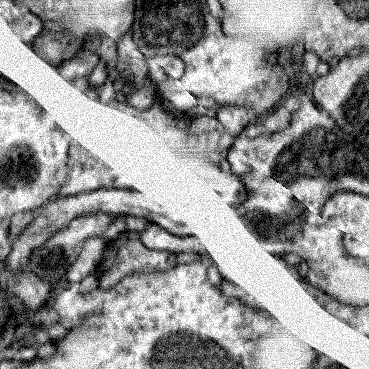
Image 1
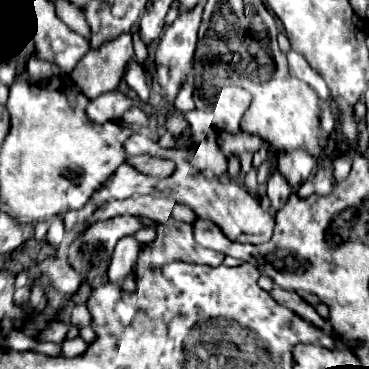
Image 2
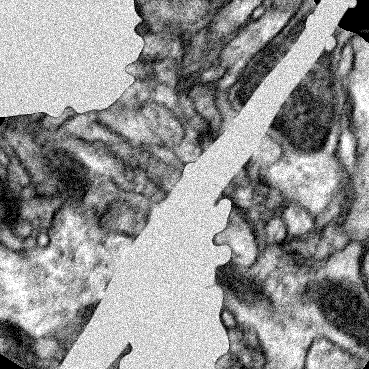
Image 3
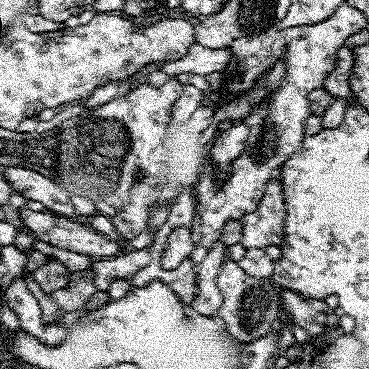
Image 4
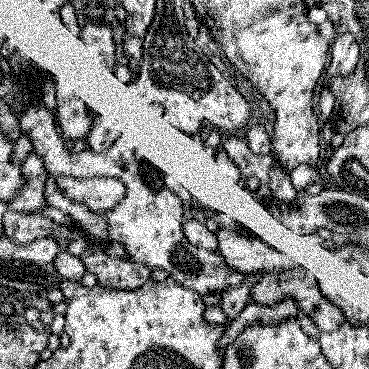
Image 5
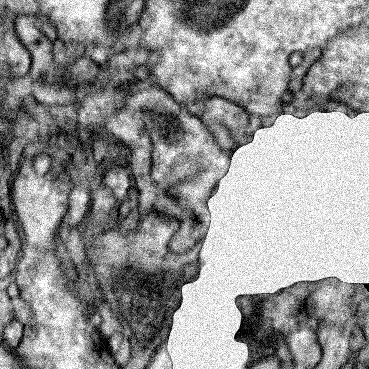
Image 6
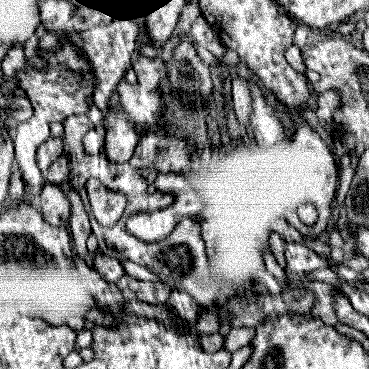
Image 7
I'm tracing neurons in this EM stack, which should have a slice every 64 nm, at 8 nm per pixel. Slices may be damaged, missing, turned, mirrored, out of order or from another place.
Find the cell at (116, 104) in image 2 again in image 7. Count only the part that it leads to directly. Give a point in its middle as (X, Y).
(46, 154)

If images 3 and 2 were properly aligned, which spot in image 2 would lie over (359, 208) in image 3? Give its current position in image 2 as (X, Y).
(341, 119)

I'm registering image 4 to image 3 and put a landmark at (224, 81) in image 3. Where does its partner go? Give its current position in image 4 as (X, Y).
(105, 212)

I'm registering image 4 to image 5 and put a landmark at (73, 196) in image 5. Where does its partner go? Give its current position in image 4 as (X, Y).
(180, 253)

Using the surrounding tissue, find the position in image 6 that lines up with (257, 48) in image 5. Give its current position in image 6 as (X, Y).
(61, 303)

